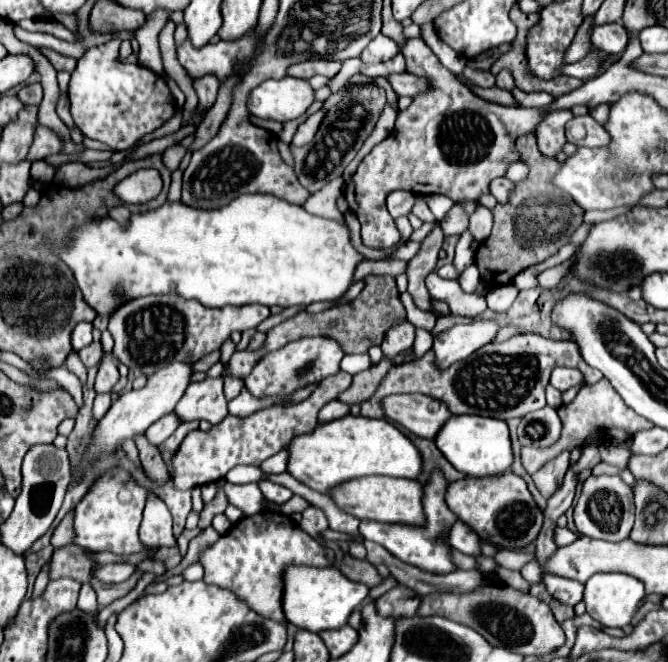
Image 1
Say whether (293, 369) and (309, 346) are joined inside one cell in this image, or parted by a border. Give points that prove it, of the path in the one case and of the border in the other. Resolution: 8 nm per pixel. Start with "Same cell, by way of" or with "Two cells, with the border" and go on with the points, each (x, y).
Same cell, by way of (296, 355)

